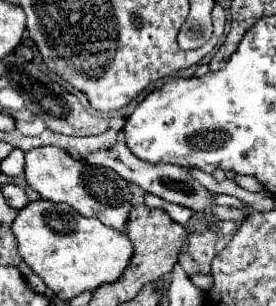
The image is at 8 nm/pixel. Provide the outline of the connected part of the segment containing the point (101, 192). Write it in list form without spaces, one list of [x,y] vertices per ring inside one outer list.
[[[39,146],[25,154],[27,184],[39,192],[41,198],[51,202],[65,202],[79,214],[99,218],[103,224],[123,230],[131,210],[131,184],[103,166],[89,166],[73,158],[67,150],[55,146]]]

